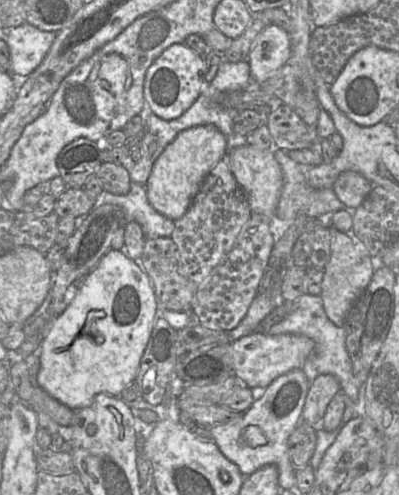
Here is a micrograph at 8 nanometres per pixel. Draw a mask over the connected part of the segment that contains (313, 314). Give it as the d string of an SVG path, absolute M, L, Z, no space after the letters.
M303 293L297 300L290 302L292 305L288 315L264 332L270 335L303 335L312 339L315 343L315 350L302 366L309 384L318 375L333 375L338 380L340 388L346 397L355 403L358 400L358 388L352 373L352 362L346 350L344 327L337 327L330 321L324 311L320 295Z

